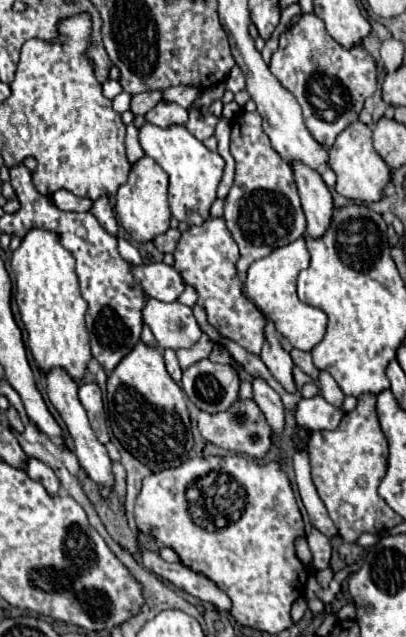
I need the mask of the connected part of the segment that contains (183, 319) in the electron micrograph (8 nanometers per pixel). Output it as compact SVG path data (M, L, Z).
M149 298L143 306L143 322L153 330L155 340L163 350L189 348L201 336L201 328L191 308L179 302L165 304L155 298Z

